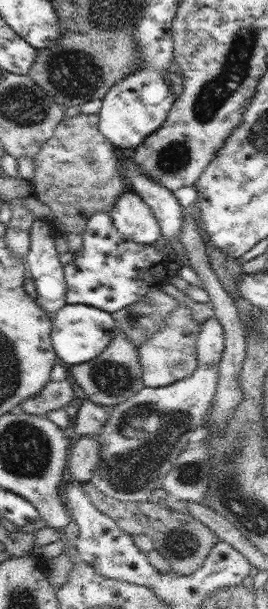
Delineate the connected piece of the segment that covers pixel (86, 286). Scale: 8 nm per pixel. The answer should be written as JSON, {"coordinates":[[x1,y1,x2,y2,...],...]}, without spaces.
{"coordinates":[[99,211,87,221,86,229,81,234,83,246,73,261,64,265,64,278,67,304,85,304,112,314,135,303,151,287,171,284,177,273,169,270,173,259,167,253,157,249,155,244,142,244,124,238,114,227,110,216,109,212]]}

